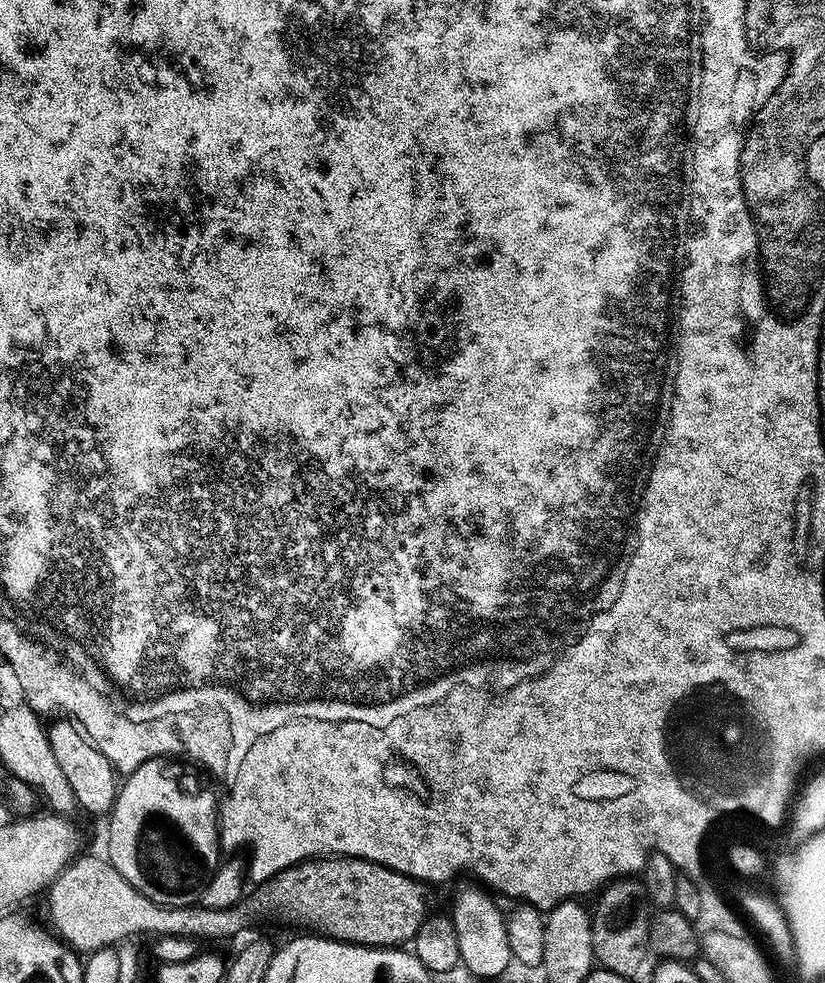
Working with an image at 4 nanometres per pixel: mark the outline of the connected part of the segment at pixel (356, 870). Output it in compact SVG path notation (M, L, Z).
M352 857L305 861L275 876L273 880L267 880L255 890L256 897L252 900L254 911L306 924L312 927L309 929L327 939L370 948L403 947L413 943L430 914L426 902L430 892L427 885L380 864Z

